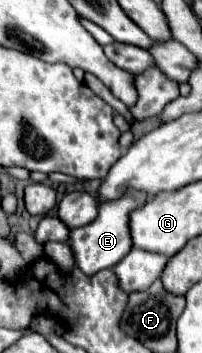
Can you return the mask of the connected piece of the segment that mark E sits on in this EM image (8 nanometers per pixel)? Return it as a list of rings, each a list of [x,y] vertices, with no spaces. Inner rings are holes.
[[[128,192],[128,196],[122,196],[120,200],[104,202],[98,206],[98,218],[90,222],[88,226],[76,228],[70,232],[70,246],[74,250],[74,258],[78,268],[92,276],[100,270],[116,266],[130,250],[132,250],[132,236],[130,236],[130,212],[144,206],[144,194],[142,192]]]

